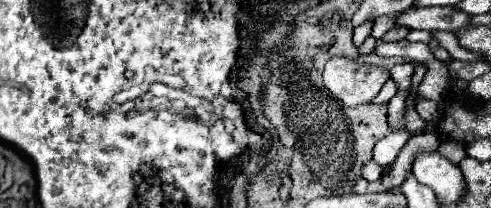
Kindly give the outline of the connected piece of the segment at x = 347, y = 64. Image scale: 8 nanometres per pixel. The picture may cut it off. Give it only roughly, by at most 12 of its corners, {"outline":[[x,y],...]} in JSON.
{"outline":[[336,55],[324,85],[348,107],[370,103],[390,71]]}

